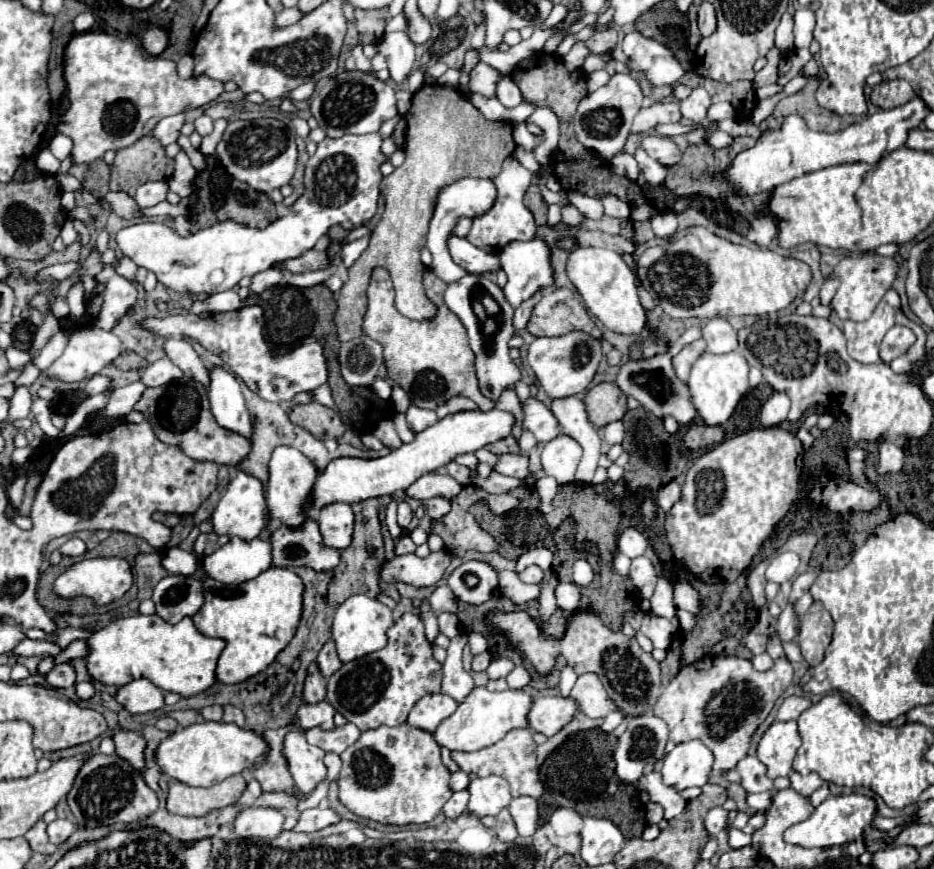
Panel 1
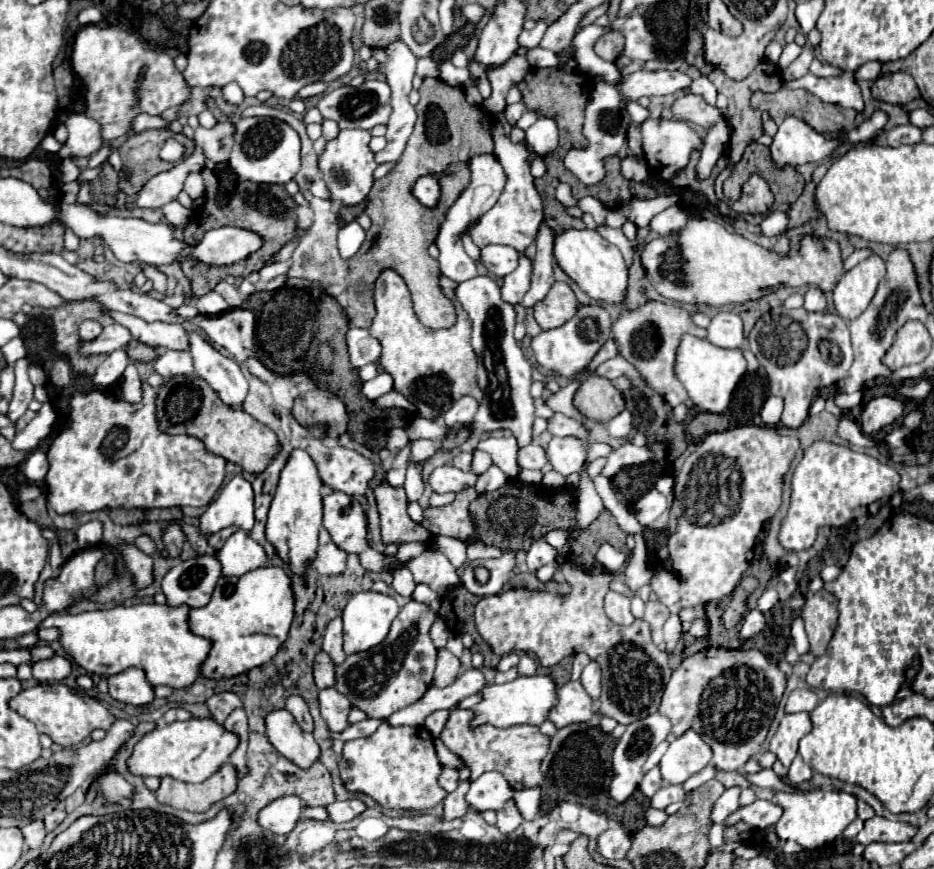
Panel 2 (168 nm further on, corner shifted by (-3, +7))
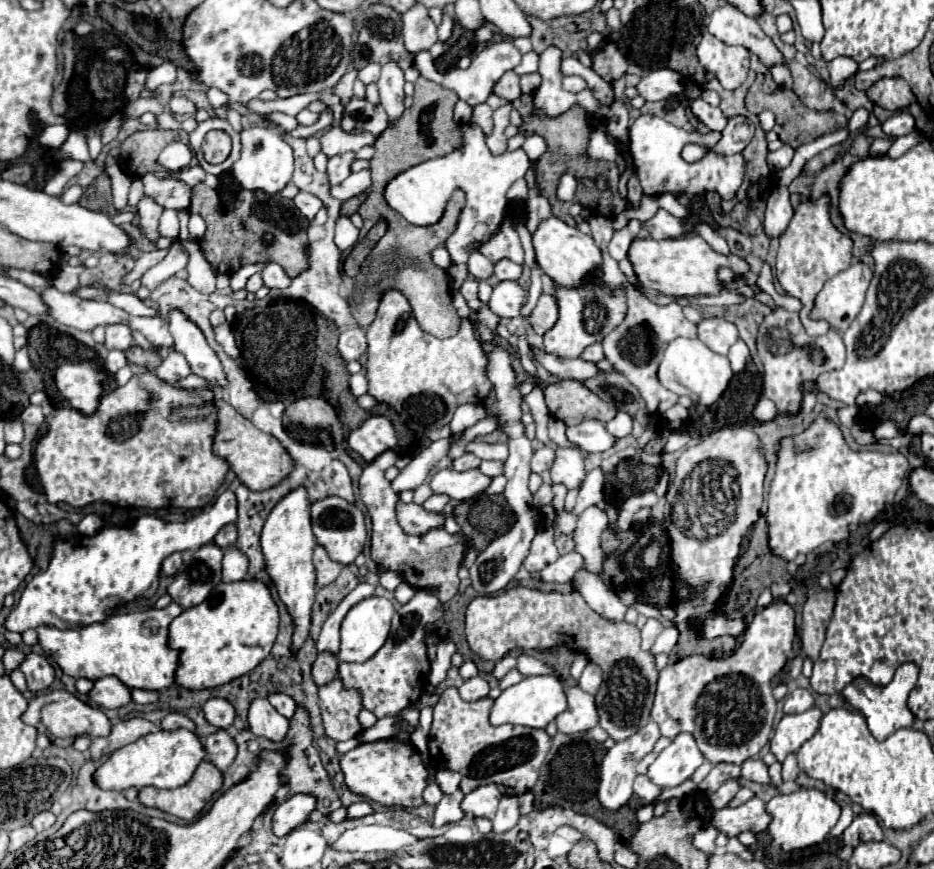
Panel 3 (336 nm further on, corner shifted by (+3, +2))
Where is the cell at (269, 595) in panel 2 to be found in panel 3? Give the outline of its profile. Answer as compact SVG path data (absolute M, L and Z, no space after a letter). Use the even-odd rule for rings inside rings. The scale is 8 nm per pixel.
M260 581L220 583L200 605L184 609L168 629L168 647L178 651L174 683L184 689L212 689L260 665L278 635L278 607Z

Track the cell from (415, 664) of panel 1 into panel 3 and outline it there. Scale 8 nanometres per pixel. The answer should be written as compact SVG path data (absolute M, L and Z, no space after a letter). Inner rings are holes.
M416 591L416 595L402 605L392 619L392 631L386 645L364 663L340 663L338 673L348 689L358 689L362 693L362 703L378 719L400 713L402 709L414 705L426 691L430 661L424 645L424 625L438 621L444 615L444 605L436 595L428 591Z

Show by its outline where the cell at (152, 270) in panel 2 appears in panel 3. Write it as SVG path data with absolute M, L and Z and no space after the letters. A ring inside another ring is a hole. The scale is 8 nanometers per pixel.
M174 243L174 245L170 247L170 251L166 253L166 257L164 257L158 265L154 265L152 269L148 269L148 271L142 275L140 283L152 291L152 289L158 287L158 283L162 283L164 279L180 273L180 271L186 267L186 263L188 263L186 249L184 249L180 243Z

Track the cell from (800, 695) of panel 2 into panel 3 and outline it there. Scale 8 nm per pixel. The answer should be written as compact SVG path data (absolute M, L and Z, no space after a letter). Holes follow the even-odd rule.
M794 689L784 701L784 713L802 713L814 705L814 697L808 689Z

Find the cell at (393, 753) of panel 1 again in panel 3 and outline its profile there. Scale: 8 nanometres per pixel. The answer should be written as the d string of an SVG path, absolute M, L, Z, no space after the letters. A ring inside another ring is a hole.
M386 739L386 741L374 741L374 743L362 743L348 751L340 767L346 777L346 785L352 793L364 795L370 801L378 801L386 807L418 807L422 805L422 789L426 789L426 777L428 769L424 767L416 747L412 743Z

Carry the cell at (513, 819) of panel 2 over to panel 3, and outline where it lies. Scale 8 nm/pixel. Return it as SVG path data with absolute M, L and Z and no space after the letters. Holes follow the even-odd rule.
M504 795L500 805L498 805L498 811L496 811L496 817L492 819L494 823L494 831L496 833L506 833L510 831L520 819L520 811L518 811L518 797L512 795Z

